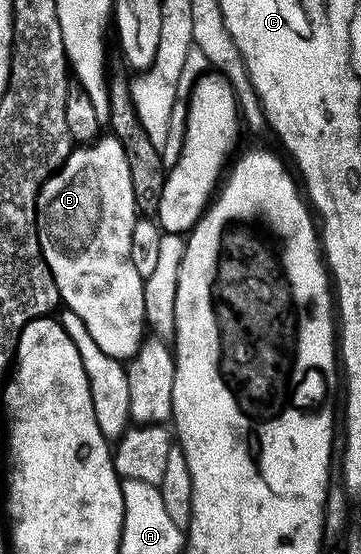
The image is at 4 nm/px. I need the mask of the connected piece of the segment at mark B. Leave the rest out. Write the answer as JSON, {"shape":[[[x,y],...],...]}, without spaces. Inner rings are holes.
{"shape":[[[98,137],[92,143],[74,146],[63,166],[45,180],[37,195],[37,240],[42,258],[53,274],[60,302],[87,325],[91,341],[95,341],[103,353],[129,361],[140,349],[141,338],[147,332],[145,280],[141,279],[131,257],[132,231],[138,223],[139,212],[123,145],[119,145],[115,137],[108,138]]]}

